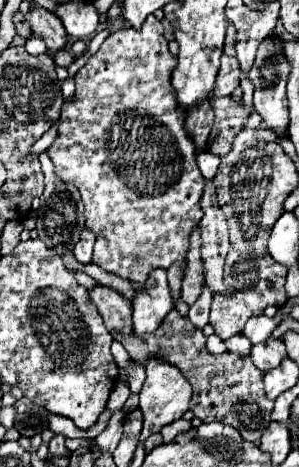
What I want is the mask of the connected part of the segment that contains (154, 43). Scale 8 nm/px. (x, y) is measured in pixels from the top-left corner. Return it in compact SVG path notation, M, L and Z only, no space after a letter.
M154 16L146 18L140 30L120 28L112 32L100 50L76 72L76 92L70 100L64 100L56 122L58 136L46 150L54 162L56 176L62 182L72 180L80 190L86 208L86 228L96 234L94 264L138 284L144 284L154 268L170 268L186 254L190 230L202 218L200 194L204 176L196 164L194 142L184 130L186 114L182 114L170 84L174 66L176 58L162 36L160 20Z

